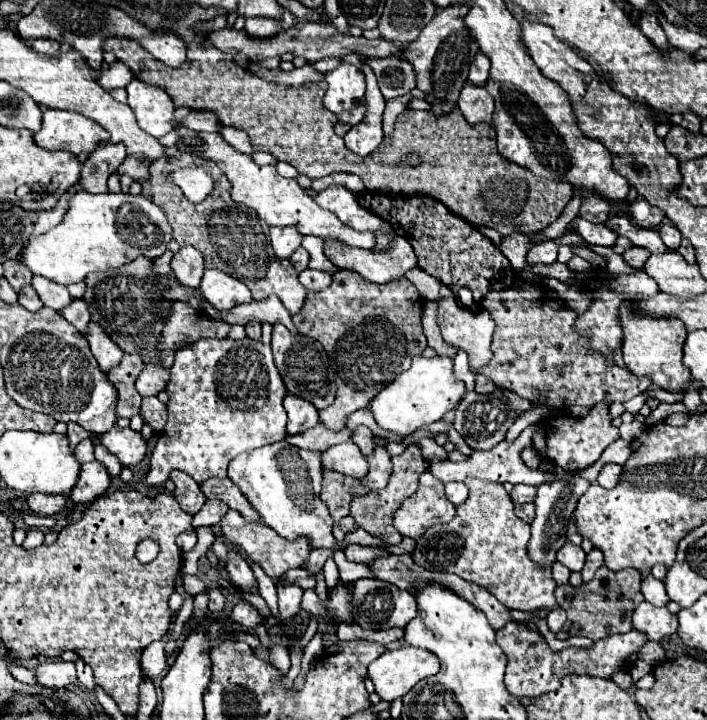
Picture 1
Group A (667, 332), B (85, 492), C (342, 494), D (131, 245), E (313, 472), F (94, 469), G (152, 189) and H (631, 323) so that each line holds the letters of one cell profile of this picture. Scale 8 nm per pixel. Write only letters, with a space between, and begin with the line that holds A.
A H
B F
C
D
E
G

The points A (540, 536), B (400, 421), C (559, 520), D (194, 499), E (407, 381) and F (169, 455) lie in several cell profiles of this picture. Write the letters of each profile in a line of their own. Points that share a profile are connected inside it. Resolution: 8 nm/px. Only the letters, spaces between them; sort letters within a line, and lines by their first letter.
A C
B E
D
F

